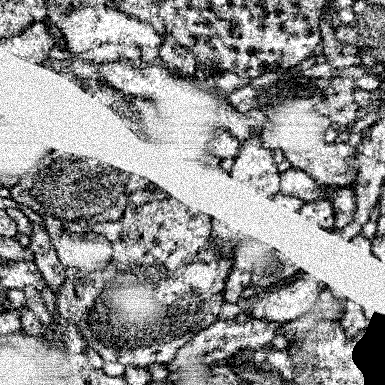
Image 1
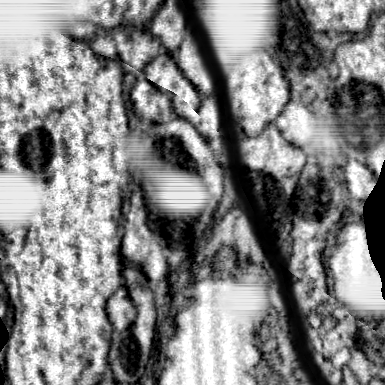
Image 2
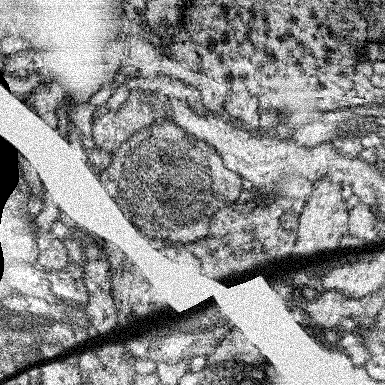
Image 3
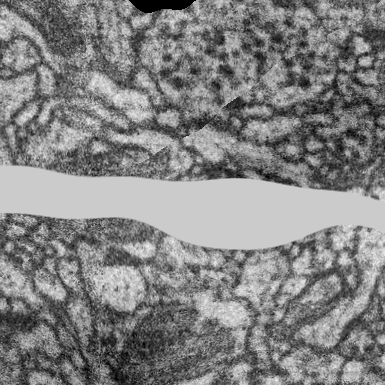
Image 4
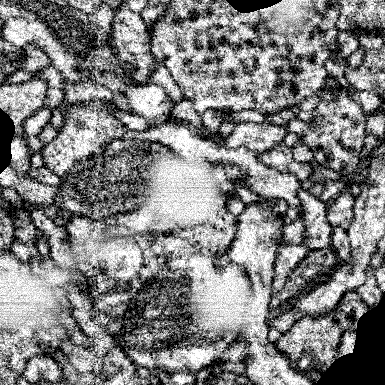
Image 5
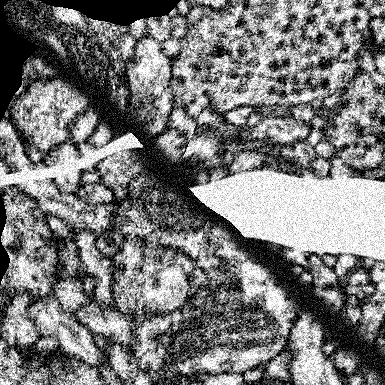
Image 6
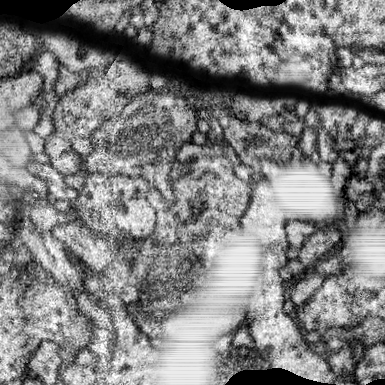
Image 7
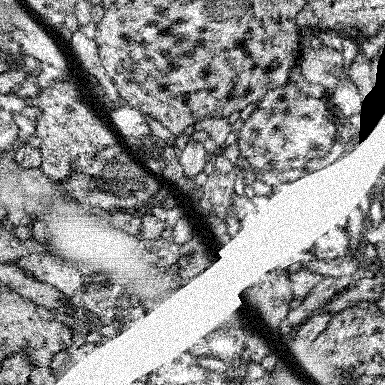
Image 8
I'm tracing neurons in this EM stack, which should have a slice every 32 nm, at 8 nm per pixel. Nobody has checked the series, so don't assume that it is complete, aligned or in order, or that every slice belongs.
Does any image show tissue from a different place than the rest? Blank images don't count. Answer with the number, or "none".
2

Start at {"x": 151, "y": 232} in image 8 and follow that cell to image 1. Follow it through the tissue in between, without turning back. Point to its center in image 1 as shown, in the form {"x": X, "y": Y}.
{"x": 84, "y": 181}

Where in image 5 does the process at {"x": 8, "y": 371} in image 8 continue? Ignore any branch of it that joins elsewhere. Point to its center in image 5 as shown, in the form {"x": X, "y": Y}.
{"x": 38, "y": 369}

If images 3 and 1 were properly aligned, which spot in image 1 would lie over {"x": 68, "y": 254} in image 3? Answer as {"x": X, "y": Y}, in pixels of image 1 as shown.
{"x": 14, "y": 222}

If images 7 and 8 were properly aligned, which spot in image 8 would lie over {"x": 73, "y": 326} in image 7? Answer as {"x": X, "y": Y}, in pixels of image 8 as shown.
{"x": 47, "y": 330}

